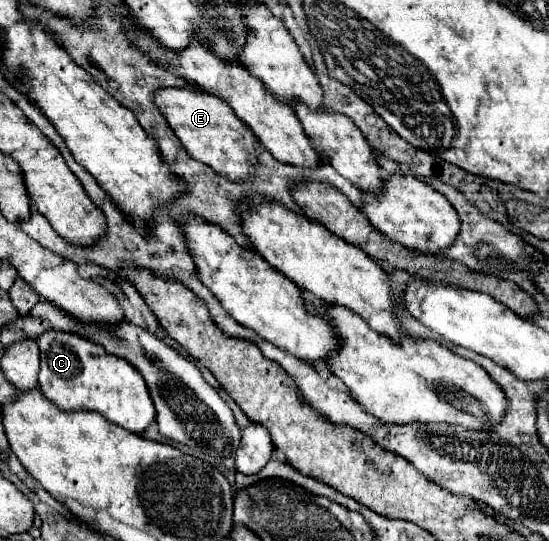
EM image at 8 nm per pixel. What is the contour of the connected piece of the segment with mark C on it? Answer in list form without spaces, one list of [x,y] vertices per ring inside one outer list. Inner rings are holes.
[[[52,327],[36,341],[40,347],[40,391],[60,409],[100,411],[108,421],[134,433],[144,433],[156,419],[144,377],[140,377],[140,373],[136,373],[122,357],[112,357],[110,353],[104,353],[100,345]]]

